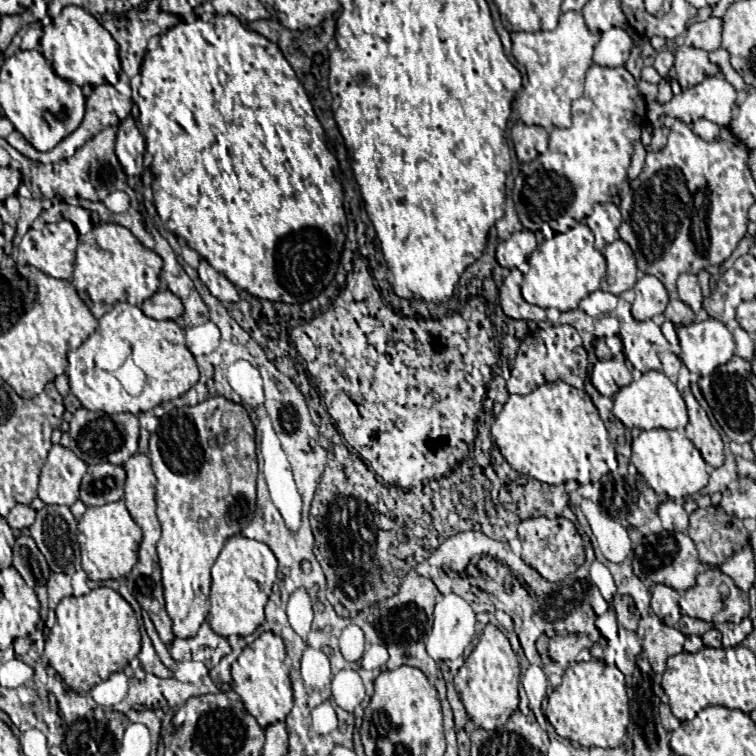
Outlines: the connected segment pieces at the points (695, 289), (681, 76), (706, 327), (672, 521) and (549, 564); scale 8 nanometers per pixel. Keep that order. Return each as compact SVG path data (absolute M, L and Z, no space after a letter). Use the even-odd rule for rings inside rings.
M682 274L676 282L676 288L678 288L678 298L684 300L694 312L698 312L702 306L702 292L698 278L694 274Z
M678 46L676 52L676 78L680 82L682 88L686 86L694 86L700 80L704 80L706 76L720 76L720 70L716 66L710 64L708 54L700 48L692 48L692 46Z
M716 318L676 326L676 334L680 340L678 358L698 376L712 374L720 364L726 364L734 356L732 334Z
M666 500L658 508L658 516L662 520L662 526L666 530L680 530L684 532L688 528L688 514L680 502Z
M528 518L518 526L522 542L522 560L532 566L548 582L562 582L568 574L576 572L584 564L584 544L576 526L566 518Z

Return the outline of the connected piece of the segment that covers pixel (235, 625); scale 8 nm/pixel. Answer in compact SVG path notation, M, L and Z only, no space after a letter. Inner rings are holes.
M242 534L230 536L218 556L218 560L212 566L212 592L210 592L210 610L208 610L208 624L212 626L212 630L224 638L236 634L236 636L248 636L252 634L262 622L264 622L264 604L270 596L270 588L276 580L276 556L272 554L272 550L258 540L250 540Z

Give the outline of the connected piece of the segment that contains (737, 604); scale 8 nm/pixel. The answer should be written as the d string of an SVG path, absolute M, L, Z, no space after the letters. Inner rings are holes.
M708 568L706 572L698 574L696 586L688 588L682 594L680 608L682 608L684 614L688 614L692 618L700 618L700 620L712 622L712 624L724 624L724 622L740 624L742 618L746 618L750 614L748 594L740 592L740 588L736 588L736 584L732 582L732 578L726 576L724 572L720 572L718 568Z

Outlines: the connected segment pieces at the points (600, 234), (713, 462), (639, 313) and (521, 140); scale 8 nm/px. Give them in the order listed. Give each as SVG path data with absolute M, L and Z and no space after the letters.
M612 202L596 204L594 214L588 218L588 226L596 234L598 246L610 244L618 238L618 226L620 226L620 210Z
M686 390L682 396L684 396L684 402L688 406L688 416L690 416L690 420L686 424L686 436L698 446L702 458L712 468L720 468L726 460L724 442L722 442L720 434L714 430L714 426L710 424L708 414L700 408L700 404L692 396L692 392Z
M642 274L642 278L638 278L634 292L636 300L632 304L632 316L636 316L636 320L648 320L654 314L662 314L670 300L664 284L650 274Z
M516 122L510 134L520 162L532 162L536 156L548 150L548 132L540 126L526 126L524 122Z

